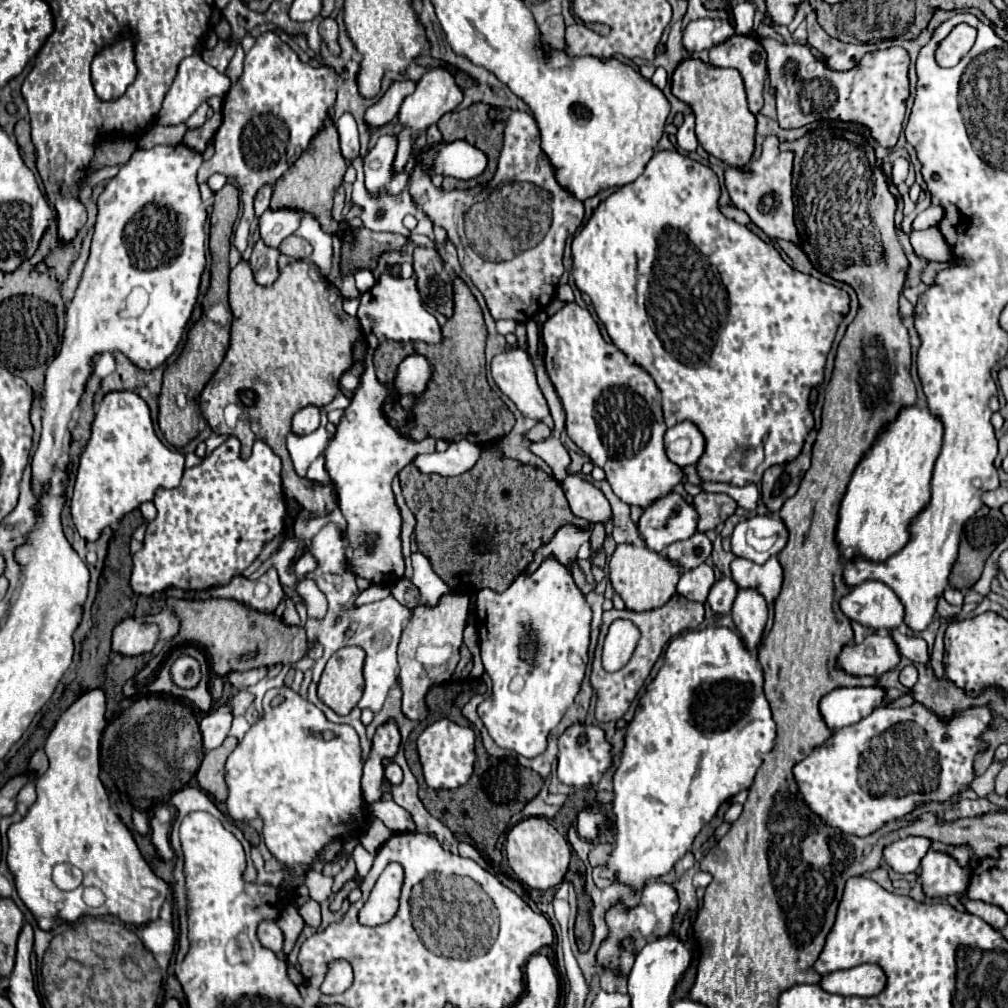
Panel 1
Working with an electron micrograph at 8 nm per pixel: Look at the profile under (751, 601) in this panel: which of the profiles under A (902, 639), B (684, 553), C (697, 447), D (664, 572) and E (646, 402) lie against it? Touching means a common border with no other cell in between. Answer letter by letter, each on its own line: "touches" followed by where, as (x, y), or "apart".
A: apart
B: apart
C: apart
D: apart
E: apart

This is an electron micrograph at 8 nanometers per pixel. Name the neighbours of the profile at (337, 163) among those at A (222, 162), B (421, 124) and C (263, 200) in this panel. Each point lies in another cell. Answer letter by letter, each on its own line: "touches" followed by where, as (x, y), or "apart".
A: touches (303, 151)
B: apart
C: touches (271, 196)

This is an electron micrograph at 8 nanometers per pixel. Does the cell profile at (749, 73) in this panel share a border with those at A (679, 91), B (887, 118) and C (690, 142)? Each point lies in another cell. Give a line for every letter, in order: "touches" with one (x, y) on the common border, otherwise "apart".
A: touches (741, 78)
B: touches (766, 55)
C: apart

